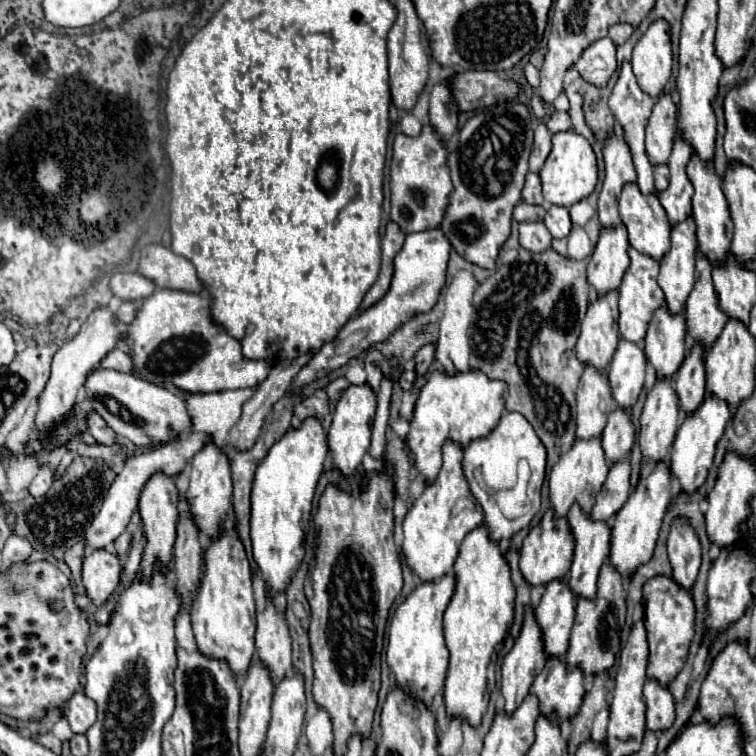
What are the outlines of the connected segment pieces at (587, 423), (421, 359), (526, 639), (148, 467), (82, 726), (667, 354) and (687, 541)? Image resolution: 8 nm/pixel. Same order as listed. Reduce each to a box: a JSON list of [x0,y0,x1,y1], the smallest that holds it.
[[576,366,616,438],[414,342,436,376],[502,610,546,714],[84,434,210,550],[66,692,96,734],[644,306,686,378],[666,520,700,592]]

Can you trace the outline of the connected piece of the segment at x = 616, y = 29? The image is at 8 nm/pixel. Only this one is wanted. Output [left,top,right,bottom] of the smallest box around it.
[608,24,634,44]

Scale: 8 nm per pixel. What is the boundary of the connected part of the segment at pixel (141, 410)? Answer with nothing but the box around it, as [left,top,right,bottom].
[84,370,190,446]

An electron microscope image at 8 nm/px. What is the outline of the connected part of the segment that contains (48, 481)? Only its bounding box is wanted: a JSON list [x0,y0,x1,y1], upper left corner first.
[30,464,54,498]

